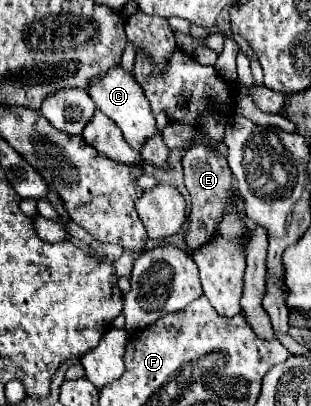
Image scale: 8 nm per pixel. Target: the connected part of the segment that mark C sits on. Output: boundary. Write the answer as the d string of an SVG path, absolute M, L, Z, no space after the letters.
M116 66L112 70L106 72L106 76L98 78L96 82L92 80L90 88L88 88L88 94L90 98L94 100L96 108L100 112L104 112L110 120L114 120L118 124L118 128L122 130L126 142L132 146L132 150L136 152L142 152L142 146L146 140L150 140L152 136L160 134L160 130L156 128L156 118L152 114L152 108L150 108L150 102L148 98L144 96L144 90L142 86L134 80L134 76L130 72L126 72L124 68Z

